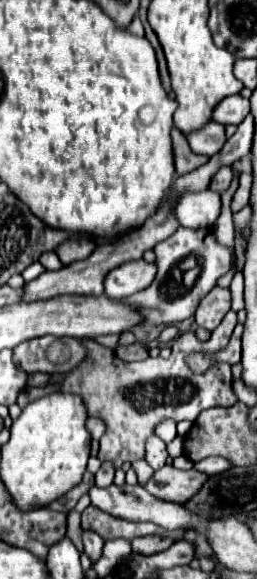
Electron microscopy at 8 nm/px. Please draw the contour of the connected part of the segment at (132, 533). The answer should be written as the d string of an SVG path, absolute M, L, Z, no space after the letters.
M92 505L82 511L82 527L96 531L104 541L108 541L108 539L132 541L136 537L146 537L146 535L166 535L166 537L172 537L174 541L178 541L184 537L186 529L188 529L188 527L180 527L174 531L166 531L154 523L132 523L132 521L108 515Z

